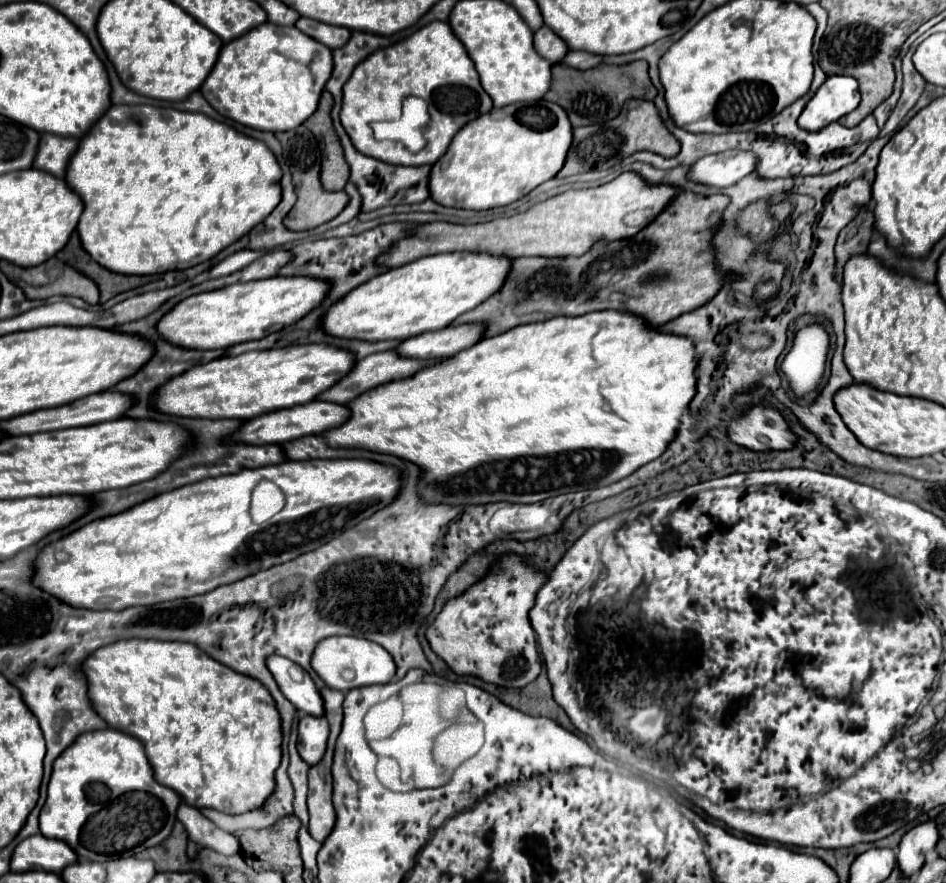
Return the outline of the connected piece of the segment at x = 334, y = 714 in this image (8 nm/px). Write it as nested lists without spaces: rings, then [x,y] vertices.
[[[322,689],[320,691],[322,697],[324,697],[324,717],[328,719],[334,719],[334,723],[342,723],[342,701],[344,701],[344,693],[338,693],[334,689]]]

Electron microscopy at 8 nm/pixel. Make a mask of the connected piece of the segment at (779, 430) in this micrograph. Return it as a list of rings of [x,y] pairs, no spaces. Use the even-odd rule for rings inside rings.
[[[770,405],[752,407],[746,415],[736,419],[730,427],[730,439],[754,451],[790,449],[796,441],[796,437],[788,431],[786,421]],[[760,437],[766,437],[766,443]]]

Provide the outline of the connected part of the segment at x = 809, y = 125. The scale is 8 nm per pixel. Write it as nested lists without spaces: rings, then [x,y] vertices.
[[[828,77],[816,95],[806,103],[798,125],[806,131],[818,131],[832,121],[854,111],[860,103],[860,91],[854,77]]]

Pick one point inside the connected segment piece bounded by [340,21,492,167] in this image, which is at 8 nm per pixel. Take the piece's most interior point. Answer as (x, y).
(432, 64)

